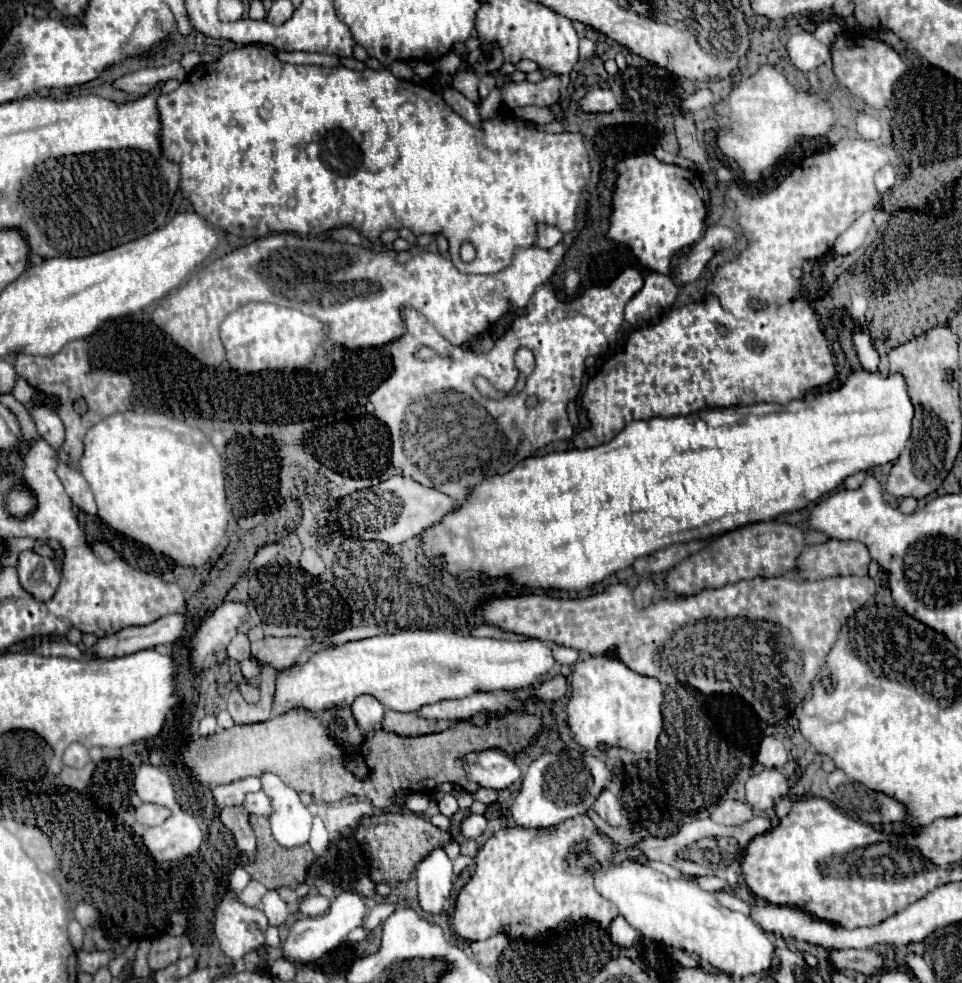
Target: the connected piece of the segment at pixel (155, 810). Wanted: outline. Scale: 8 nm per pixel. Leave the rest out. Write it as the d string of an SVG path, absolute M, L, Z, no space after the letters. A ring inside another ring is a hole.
M141 804L135 808L135 820L143 826L157 826L169 818L169 810L157 804Z

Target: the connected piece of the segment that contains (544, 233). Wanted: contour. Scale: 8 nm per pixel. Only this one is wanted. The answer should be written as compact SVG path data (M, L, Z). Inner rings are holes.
M537 224L537 244L541 248L553 248L563 238L559 228L553 228L549 224Z

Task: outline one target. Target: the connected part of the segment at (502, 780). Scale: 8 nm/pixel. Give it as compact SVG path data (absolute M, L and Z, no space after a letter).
M495 748L481 752L467 752L463 760L467 764L467 778L483 788L503 790L521 776L517 764Z

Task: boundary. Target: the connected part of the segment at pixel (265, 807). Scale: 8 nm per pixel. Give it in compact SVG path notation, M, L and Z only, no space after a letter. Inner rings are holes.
M263 790L261 792L255 792L255 794L247 794L245 796L245 802L243 802L243 808L249 814L257 814L257 816L269 816L271 814L271 802L265 796Z

